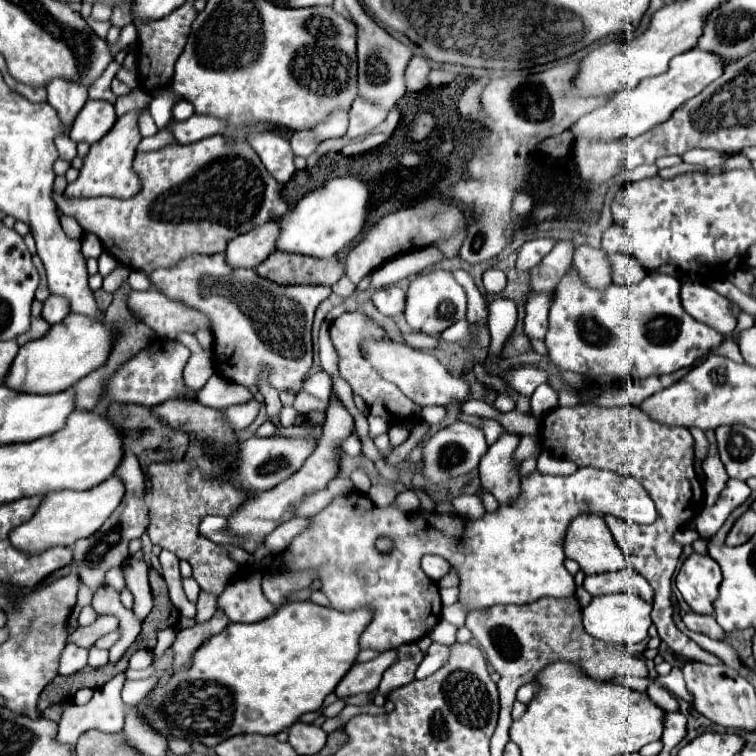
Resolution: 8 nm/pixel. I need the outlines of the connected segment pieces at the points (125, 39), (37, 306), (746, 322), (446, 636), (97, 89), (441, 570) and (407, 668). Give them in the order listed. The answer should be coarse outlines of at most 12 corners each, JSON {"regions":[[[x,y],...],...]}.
{"regions":[[[122,27],[118,45],[110,45],[112,55],[136,41],[136,27]],[[32,303],[32,327],[16,339],[18,345],[40,339],[50,331],[42,319],[42,303]],[[742,311],[732,339],[737,343],[738,333],[755,324],[755,316]],[[438,621],[428,635],[434,643],[456,643],[456,625]],[[108,65],[102,77],[90,85],[88,97],[116,103],[110,83],[120,65]],[[424,555],[422,571],[438,581],[450,565],[440,555]],[[416,643],[398,647],[398,659],[384,671],[378,691],[412,683],[424,659]]]}

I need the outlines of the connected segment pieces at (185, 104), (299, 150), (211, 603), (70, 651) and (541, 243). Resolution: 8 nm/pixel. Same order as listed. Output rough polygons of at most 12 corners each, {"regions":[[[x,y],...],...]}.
{"regions":[[[190,101],[178,103],[174,107],[176,121],[188,119],[194,113]],[[312,129],[294,131],[294,153],[308,157],[320,145]],[[198,597],[196,623],[206,623],[216,613],[216,597]],[[68,645],[62,651],[60,675],[88,665],[88,649]],[[554,239],[526,241],[516,259],[518,273],[530,273],[554,247]]]}

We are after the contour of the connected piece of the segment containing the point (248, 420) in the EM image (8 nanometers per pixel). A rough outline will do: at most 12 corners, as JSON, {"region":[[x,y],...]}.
{"region":[[260,404],[232,405],[222,409],[236,429],[244,429],[258,415]]}

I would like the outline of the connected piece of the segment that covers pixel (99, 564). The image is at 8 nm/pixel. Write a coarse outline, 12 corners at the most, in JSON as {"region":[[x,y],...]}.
{"region":[[126,447],[116,471],[126,495],[100,531],[74,543],[92,593],[130,557],[150,525],[144,473]]}

